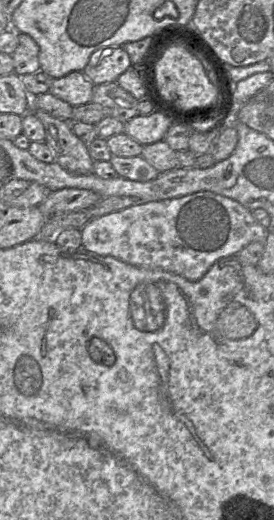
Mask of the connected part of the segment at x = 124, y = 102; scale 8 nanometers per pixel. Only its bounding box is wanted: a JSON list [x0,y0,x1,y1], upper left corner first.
[91,82,138,122]

